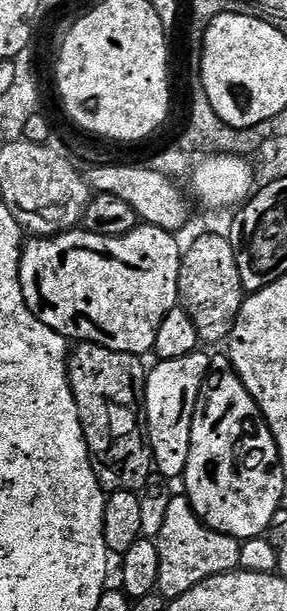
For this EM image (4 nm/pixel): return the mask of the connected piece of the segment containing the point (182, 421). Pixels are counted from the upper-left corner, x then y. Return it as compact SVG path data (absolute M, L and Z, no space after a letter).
M200 350L189 354L185 358L173 360L159 360L156 368L152 367L147 373L147 431L151 438L151 448L155 452L155 468L167 480L175 480L184 475L191 453L191 435L201 408L201 397L205 392L205 385L212 375L211 360Z

